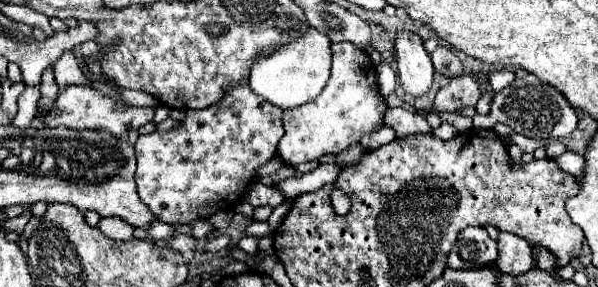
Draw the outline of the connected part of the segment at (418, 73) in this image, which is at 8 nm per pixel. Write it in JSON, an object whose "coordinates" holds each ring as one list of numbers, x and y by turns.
{"coordinates":[[400,31,394,39,394,51,404,91,412,97,424,95,432,85,434,67,428,57,428,51,422,45,422,39,416,33]]}

